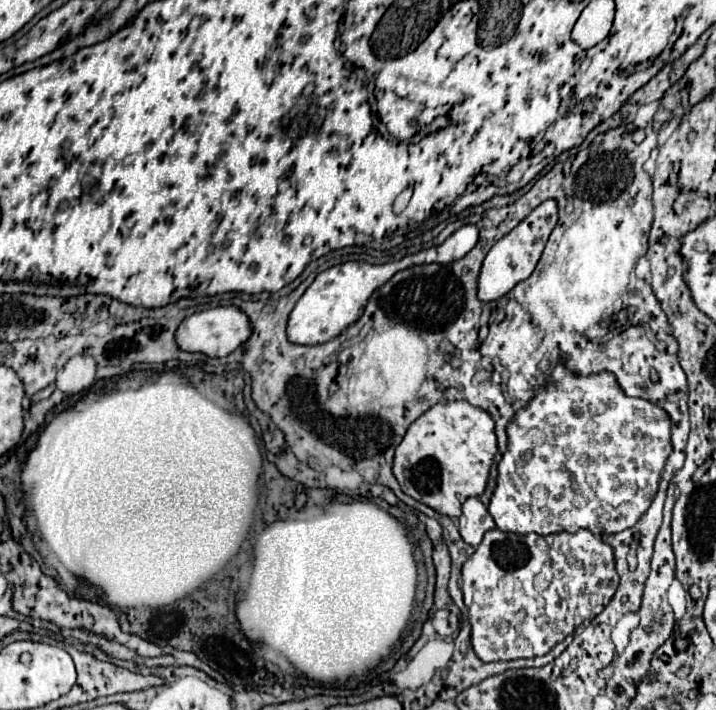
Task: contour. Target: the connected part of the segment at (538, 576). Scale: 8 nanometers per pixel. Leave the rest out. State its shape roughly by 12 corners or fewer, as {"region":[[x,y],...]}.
{"region":[[491,529],[459,585],[483,663],[549,653],[615,595],[587,529]]}

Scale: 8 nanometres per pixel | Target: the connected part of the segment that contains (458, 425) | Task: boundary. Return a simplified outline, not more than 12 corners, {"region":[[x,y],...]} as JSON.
{"region":[[437,403],[407,429],[393,475],[457,519],[483,495],[495,423]]}

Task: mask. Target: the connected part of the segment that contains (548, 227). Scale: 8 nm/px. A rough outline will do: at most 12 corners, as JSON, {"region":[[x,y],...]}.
{"region":[[543,201],[487,253],[479,299],[525,281],[557,225]]}

